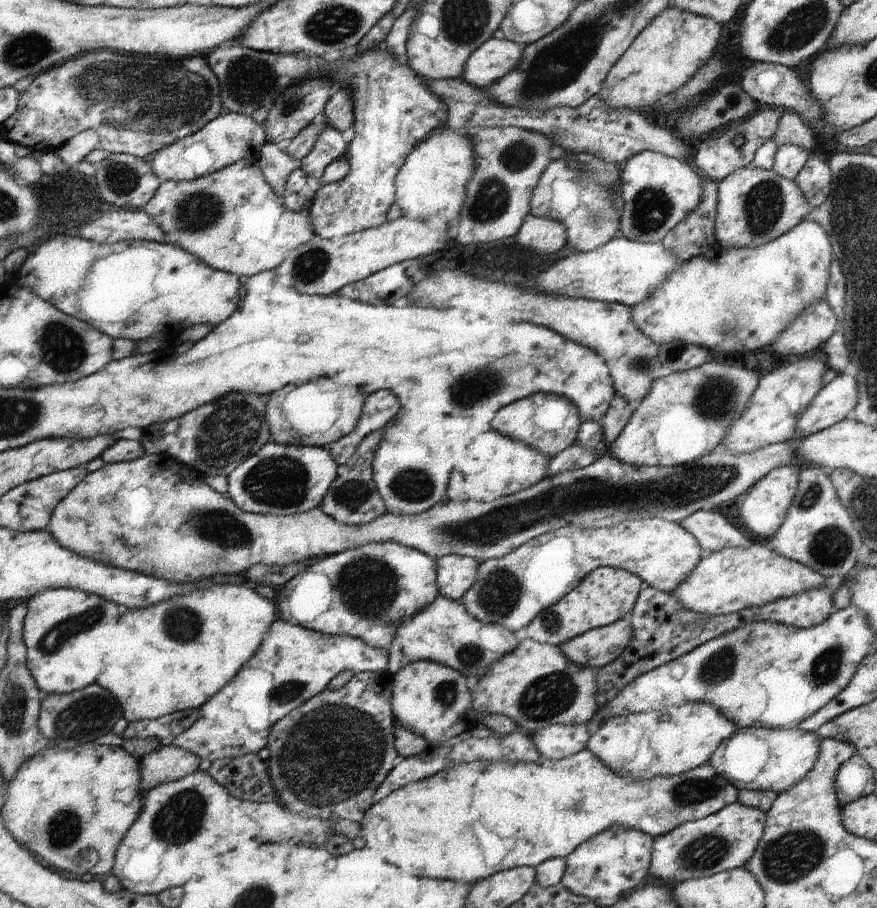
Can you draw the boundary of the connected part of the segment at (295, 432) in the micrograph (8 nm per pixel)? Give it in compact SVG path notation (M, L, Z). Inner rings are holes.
M321 377L302 385L288 384L266 397L265 420L273 443L326 447L341 440L356 427L366 395L357 387L341 386L330 378Z

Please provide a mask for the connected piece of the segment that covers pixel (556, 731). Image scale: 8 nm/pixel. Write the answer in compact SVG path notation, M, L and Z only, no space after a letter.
M557 723L534 732L530 738L542 757L558 761L587 749L590 736L586 725Z

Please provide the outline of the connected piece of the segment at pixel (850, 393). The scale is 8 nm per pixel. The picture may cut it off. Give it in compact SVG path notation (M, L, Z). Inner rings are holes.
M838 373L830 384L823 386L799 417L794 440L808 437L850 418L859 402L858 394L855 378Z

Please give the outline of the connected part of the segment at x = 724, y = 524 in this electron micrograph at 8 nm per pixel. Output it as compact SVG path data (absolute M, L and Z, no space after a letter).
M701 509L682 520L679 526L694 536L702 550L710 550L711 553L727 547L747 548L756 543L743 536L718 510Z

